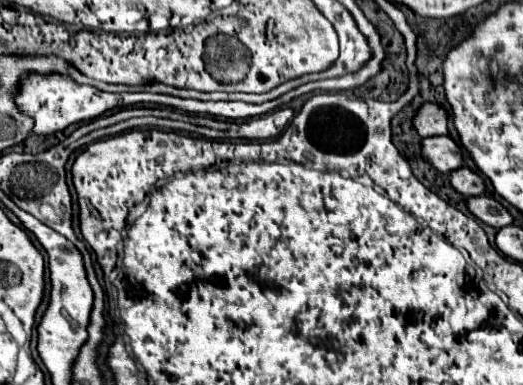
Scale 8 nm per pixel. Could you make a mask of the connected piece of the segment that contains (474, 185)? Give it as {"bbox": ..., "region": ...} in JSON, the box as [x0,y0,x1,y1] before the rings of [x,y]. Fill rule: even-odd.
{"bbox":[449,167,485,197],"region":[[[459,167],[455,171],[449,173],[449,185],[465,195],[465,197],[473,197],[473,195],[483,195],[485,193],[485,183],[481,179],[481,175],[477,175],[475,171],[467,169],[467,167]]]}

